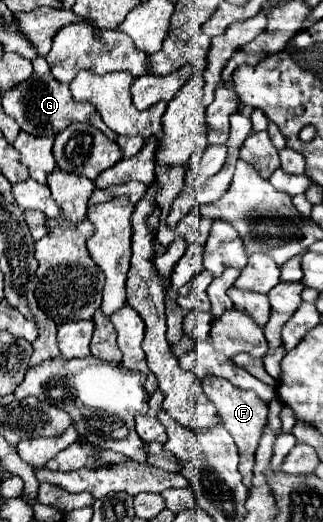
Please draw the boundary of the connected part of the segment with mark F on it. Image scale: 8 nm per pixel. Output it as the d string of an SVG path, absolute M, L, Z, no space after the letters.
M204 378L202 386L204 386L204 394L208 396L208 400L216 406L224 428L230 432L230 436L234 438L234 442L238 446L238 452L240 452L238 470L242 474L244 486L250 488L250 484L252 484L252 468L254 468L254 452L256 452L260 434L262 434L262 428L266 424L268 406L252 390L240 390L240 388L232 386L228 380L222 380L222 378Z

